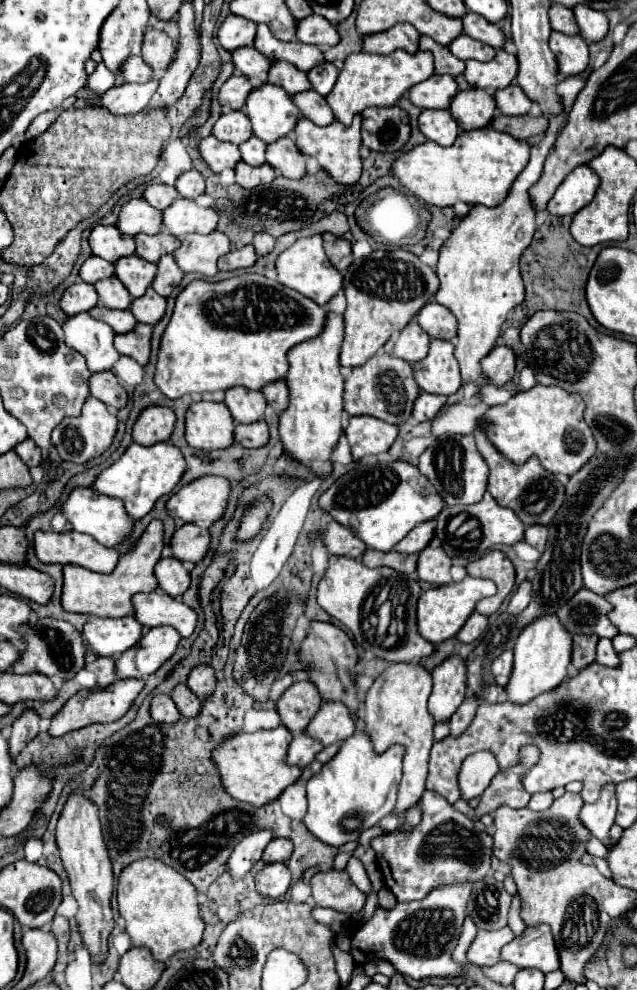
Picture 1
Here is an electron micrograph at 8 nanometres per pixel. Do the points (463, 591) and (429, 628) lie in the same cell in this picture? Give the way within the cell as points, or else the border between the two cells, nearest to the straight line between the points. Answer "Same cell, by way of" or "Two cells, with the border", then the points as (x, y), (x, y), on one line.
Same cell, by way of (428, 627)

